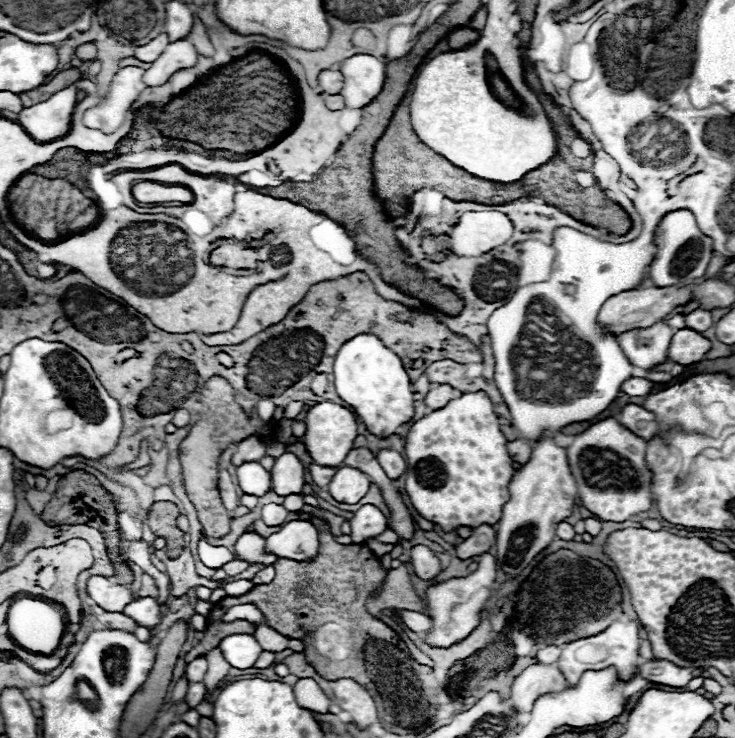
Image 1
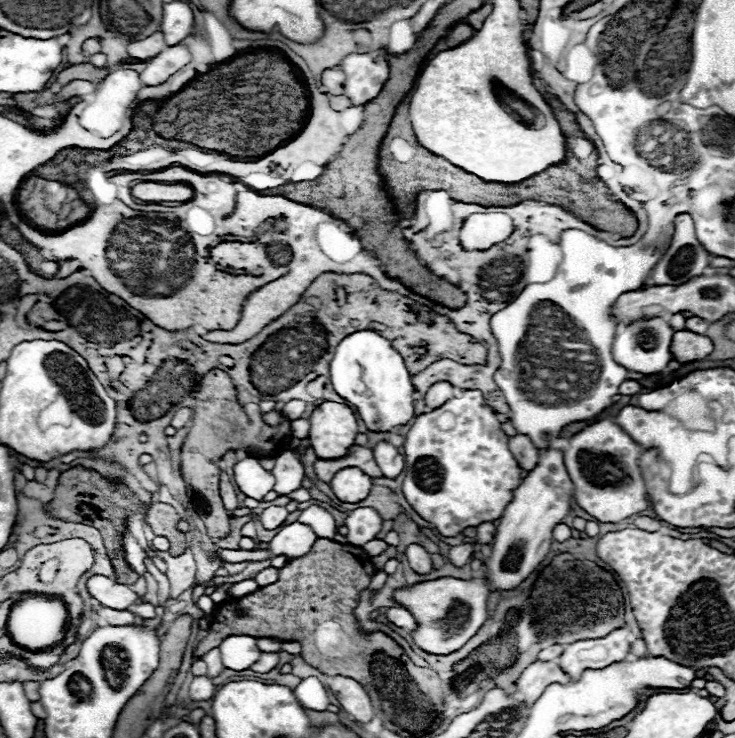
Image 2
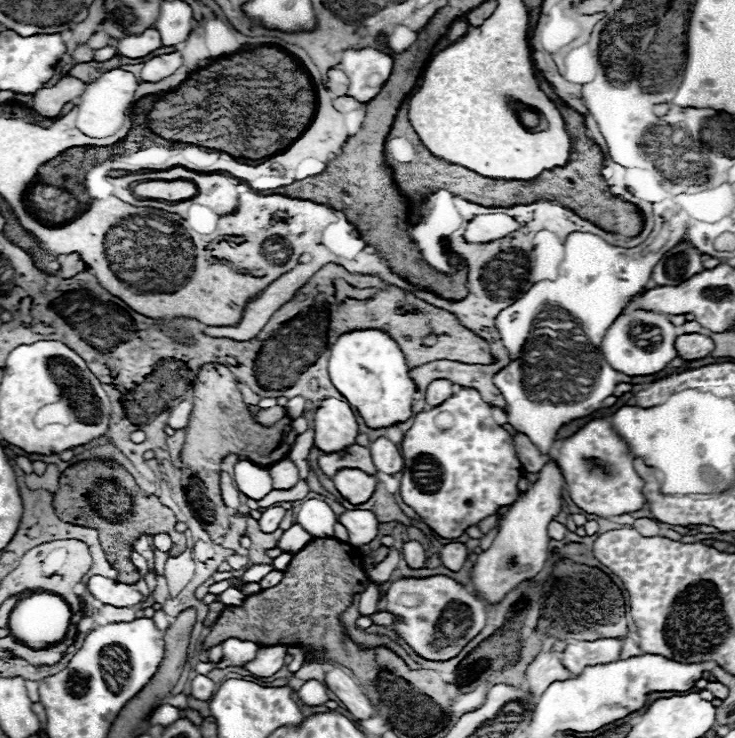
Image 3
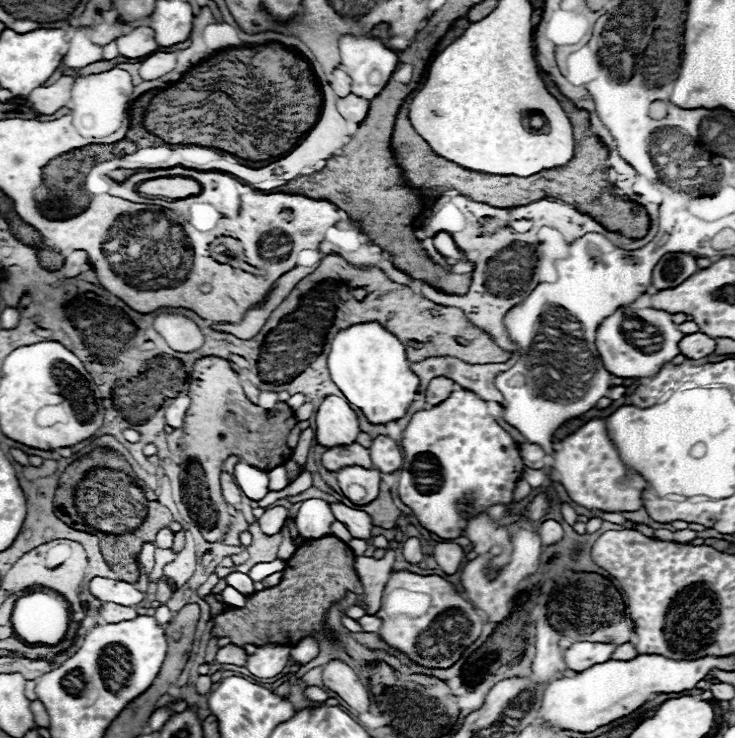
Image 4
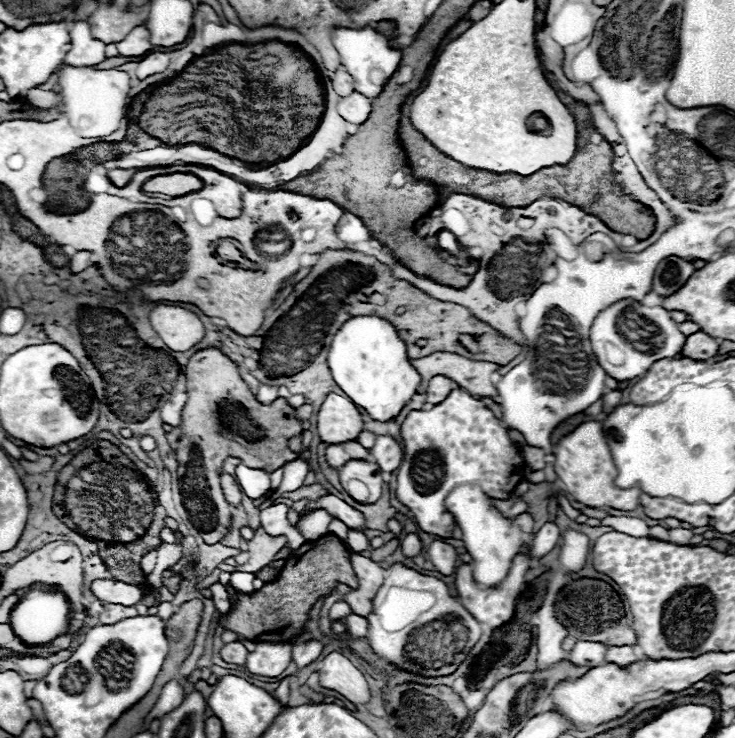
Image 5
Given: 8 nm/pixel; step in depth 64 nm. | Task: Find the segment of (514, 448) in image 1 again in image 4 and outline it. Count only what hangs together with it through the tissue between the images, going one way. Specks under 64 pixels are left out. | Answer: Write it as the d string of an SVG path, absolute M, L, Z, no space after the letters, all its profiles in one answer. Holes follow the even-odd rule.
M522 442L522 444L518 444L518 450L520 450L522 462L526 468L532 468L532 470L544 468L544 450L540 446L530 444L530 442Z

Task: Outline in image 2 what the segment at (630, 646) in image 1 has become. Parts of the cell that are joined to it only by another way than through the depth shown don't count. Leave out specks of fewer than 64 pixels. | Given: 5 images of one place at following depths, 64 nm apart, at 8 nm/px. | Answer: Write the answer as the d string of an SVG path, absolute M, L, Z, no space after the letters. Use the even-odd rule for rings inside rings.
M622 626L602 638L578 640L566 646L558 664L572 680L578 680L586 668L606 668L614 662L626 660L632 646L630 638L630 630Z

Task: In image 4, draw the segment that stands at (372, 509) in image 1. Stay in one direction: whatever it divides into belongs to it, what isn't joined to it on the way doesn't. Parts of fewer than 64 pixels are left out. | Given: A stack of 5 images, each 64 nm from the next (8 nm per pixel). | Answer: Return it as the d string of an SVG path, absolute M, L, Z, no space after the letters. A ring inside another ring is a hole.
M330 504L336 520L340 520L352 534L352 538L360 538L360 540L370 540L372 538L372 518L370 514L362 512L362 510L354 510L354 508L348 508L344 504Z

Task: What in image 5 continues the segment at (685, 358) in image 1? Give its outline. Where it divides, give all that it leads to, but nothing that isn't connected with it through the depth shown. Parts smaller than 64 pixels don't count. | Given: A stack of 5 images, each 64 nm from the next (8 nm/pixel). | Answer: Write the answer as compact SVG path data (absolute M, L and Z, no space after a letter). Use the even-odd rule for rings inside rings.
M696 332L686 336L686 344L682 346L682 356L692 360L708 360L718 354L718 340L708 336L706 332Z

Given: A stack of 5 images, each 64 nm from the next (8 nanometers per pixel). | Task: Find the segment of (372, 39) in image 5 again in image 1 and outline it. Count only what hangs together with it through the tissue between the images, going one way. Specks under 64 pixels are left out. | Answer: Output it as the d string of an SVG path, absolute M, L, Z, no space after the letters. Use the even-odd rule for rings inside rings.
M354 54L340 64L344 86L340 96L346 108L364 108L382 90L386 78L386 62L370 54Z

